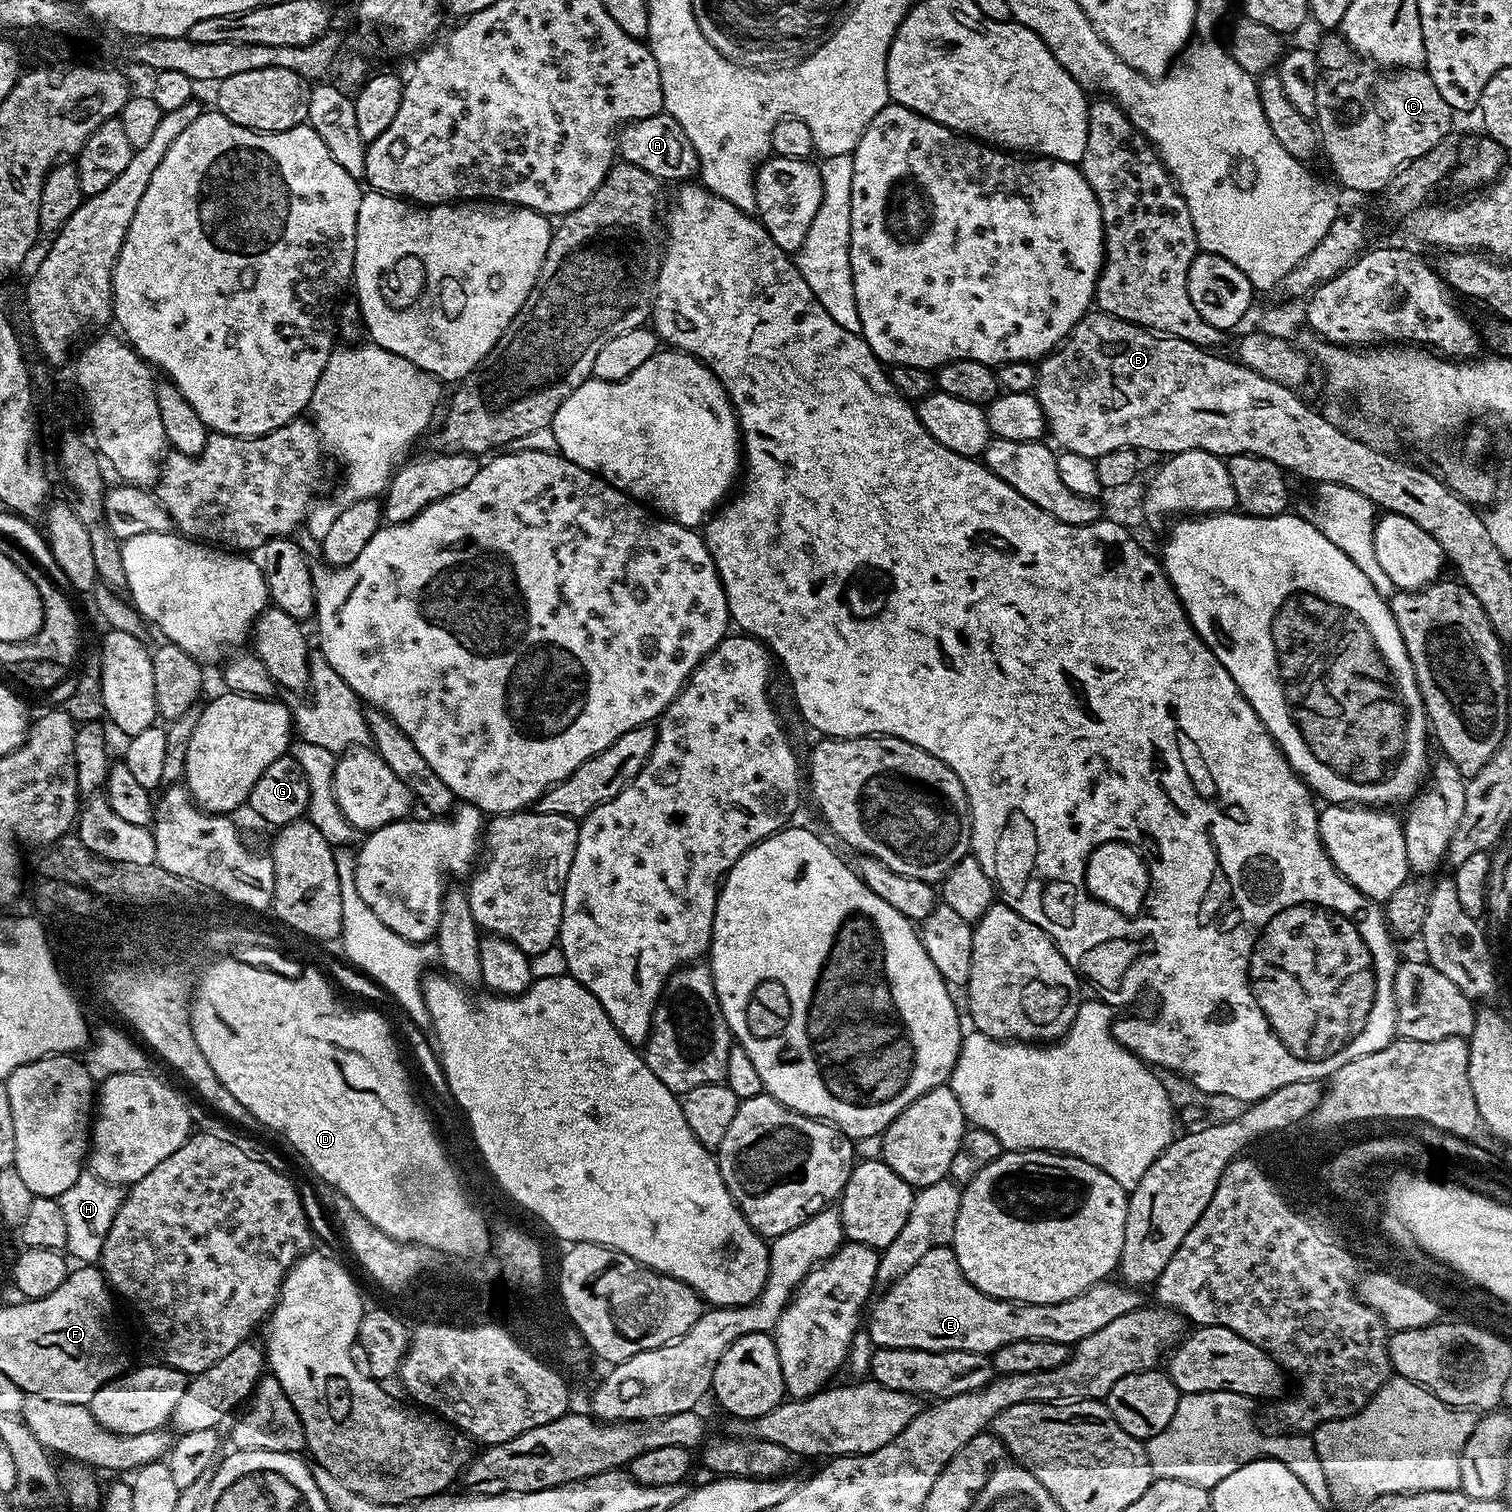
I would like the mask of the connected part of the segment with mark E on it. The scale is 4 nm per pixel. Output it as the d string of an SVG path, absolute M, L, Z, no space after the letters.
M951 1247L926 1250L922 1258L913 1268L906 1270L902 1278L887 1285L880 1297L875 1297L866 1316L866 1331L876 1348L905 1348L906 1350L930 1350L931 1352L982 1352L991 1354L1002 1346L1010 1346L1014 1342L1041 1340L1042 1342L1062 1342L1075 1346L1082 1338L1090 1338L1102 1326L1114 1322L1114 1318L1122 1318L1122 1314L1130 1314L1141 1307L1142 1300L1135 1287L1109 1278L1090 1286L1082 1294L1074 1298L1066 1298L1066 1302L1053 1304L1019 1304L1017 1300L999 1300L990 1294L982 1294L978 1286L974 1286L962 1274L962 1266L958 1266L958 1258Z

